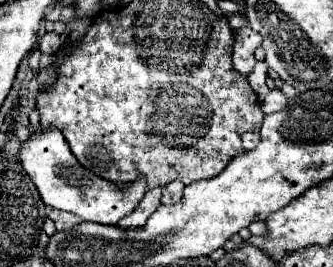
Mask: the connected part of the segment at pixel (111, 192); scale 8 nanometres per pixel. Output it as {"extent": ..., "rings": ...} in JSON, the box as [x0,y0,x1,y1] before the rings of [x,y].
{"extent":[18,127,146,225],"rings":[[[52,127],[42,133],[32,133],[28,141],[20,143],[18,159],[28,173],[28,177],[34,181],[36,189],[40,191],[42,201],[58,211],[70,211],[80,215],[84,221],[94,221],[102,225],[116,225],[122,217],[134,211],[138,201],[146,193],[144,179],[134,181],[132,185],[118,189],[110,181],[100,179],[98,175],[92,175],[90,171],[84,171],[84,167],[76,161],[72,155],[64,135]]]}

